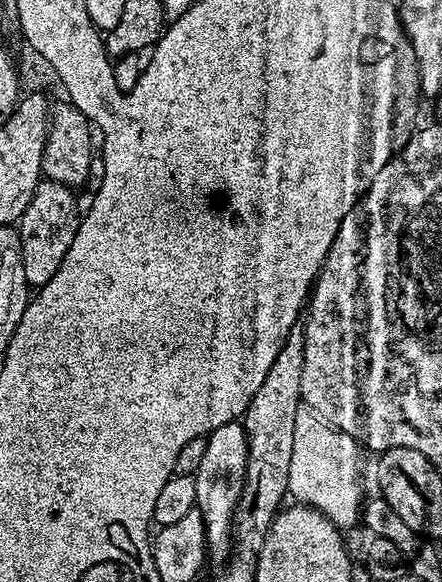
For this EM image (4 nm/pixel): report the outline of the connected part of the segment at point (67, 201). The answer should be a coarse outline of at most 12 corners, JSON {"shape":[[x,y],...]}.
{"shape":[[42,179],[17,223],[30,287],[76,236],[72,187]]}

